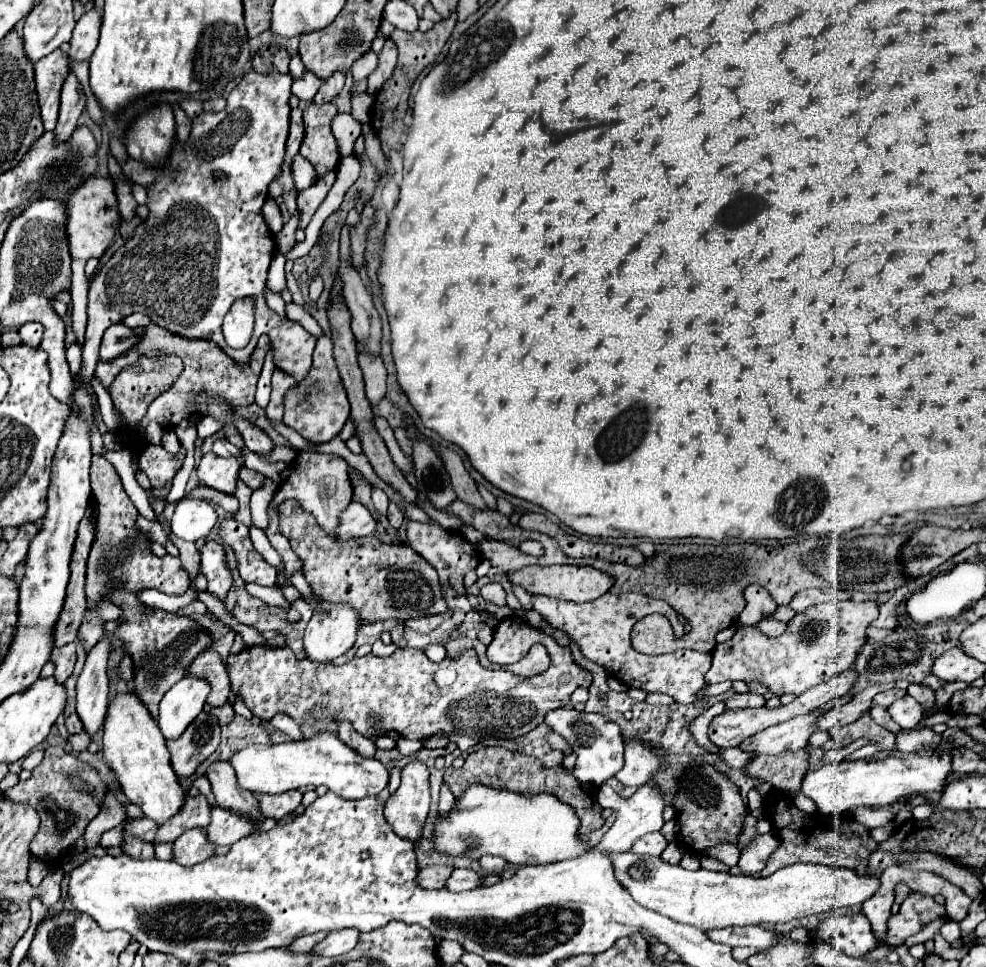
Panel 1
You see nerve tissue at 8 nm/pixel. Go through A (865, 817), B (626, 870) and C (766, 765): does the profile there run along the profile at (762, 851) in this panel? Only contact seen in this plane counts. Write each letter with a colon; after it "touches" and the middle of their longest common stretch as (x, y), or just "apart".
A: apart
B: touches (751, 874)
C: apart

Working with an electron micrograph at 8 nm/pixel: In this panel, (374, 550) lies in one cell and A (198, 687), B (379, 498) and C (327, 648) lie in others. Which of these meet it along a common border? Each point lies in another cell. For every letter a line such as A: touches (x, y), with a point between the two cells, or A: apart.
A: apart
B: apart
C: touches (339, 602)

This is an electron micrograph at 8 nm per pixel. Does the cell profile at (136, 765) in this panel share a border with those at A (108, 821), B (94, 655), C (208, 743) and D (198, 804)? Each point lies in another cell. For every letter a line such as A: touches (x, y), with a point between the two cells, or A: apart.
A: touches (119, 783)
B: touches (106, 713)
C: touches (170, 761)
D: touches (175, 814)

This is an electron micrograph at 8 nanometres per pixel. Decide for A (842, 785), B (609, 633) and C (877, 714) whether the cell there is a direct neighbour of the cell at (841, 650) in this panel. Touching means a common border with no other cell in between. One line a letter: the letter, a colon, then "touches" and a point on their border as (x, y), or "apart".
A: apart
B: touches (708, 669)
C: apart

